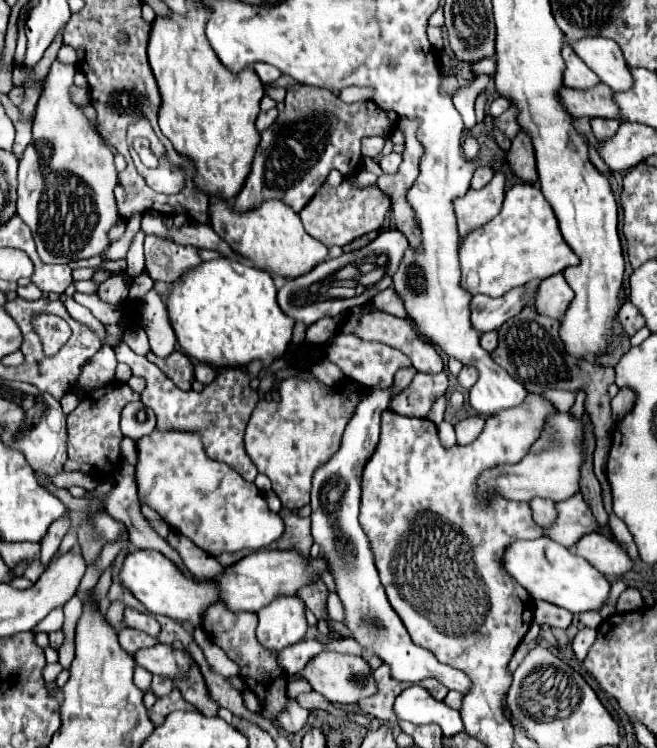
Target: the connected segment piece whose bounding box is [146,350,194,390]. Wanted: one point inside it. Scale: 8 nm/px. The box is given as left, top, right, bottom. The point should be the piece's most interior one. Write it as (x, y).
(177, 366)

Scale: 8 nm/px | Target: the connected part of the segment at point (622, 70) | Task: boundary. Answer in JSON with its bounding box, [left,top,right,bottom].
[570,36,632,92]

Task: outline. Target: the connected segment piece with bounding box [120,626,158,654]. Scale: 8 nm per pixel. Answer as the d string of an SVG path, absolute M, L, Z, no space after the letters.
M124 626L124 628L120 630L120 646L122 646L126 652L130 652L130 654L134 654L138 648L154 646L156 642L158 642L158 640L152 638L152 636L148 636L146 632L140 632L140 630L134 630L134 628L128 628L128 626Z

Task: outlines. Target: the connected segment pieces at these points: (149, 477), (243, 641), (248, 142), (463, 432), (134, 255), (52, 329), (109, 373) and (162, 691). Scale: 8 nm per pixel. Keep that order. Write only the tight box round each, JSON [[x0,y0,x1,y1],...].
[[136,430,284,556],[202,604,288,722],[148,2,264,198],[456,416,484,445],[126,230,145,278],[34,312,72,354],[78,344,116,392],[150,676,174,696]]

